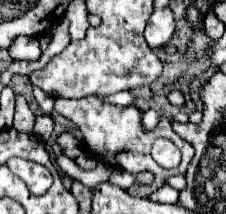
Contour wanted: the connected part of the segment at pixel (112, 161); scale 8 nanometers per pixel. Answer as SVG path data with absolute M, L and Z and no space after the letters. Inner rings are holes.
M86 96L86 98L78 98L78 100L68 100L68 98L56 98L56 106L54 106L54 112L56 114L62 114L66 116L68 120L72 120L78 130L82 132L82 142L86 144L86 148L90 148L90 152L104 152L102 160L114 168L122 168L126 172L144 172L144 170L150 170L154 172L156 180L152 186L132 186L128 188L128 194L132 196L150 196L152 192L160 190L162 186L166 186L166 180L170 176L176 176L176 174L186 174L188 170L188 164L194 156L194 148L184 142L170 126L170 120L166 116L160 116L160 122L156 126L154 132L146 132L144 126L142 126L142 110L138 110L136 106L116 106L116 104L108 104L104 100L100 100L98 96ZM158 136L166 136L170 138L182 152L182 164L174 170L164 170L160 168L154 158L150 156L150 146L152 142L158 138Z

